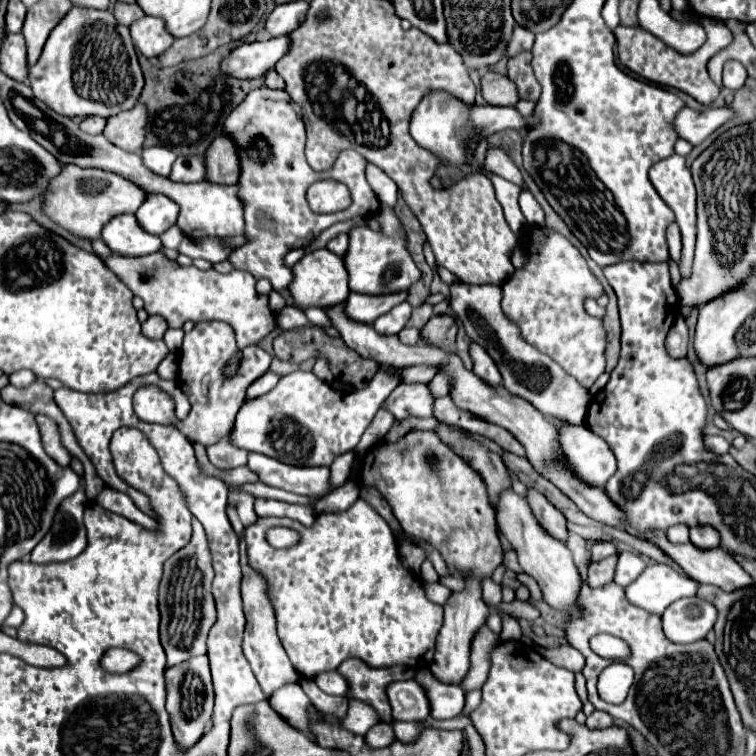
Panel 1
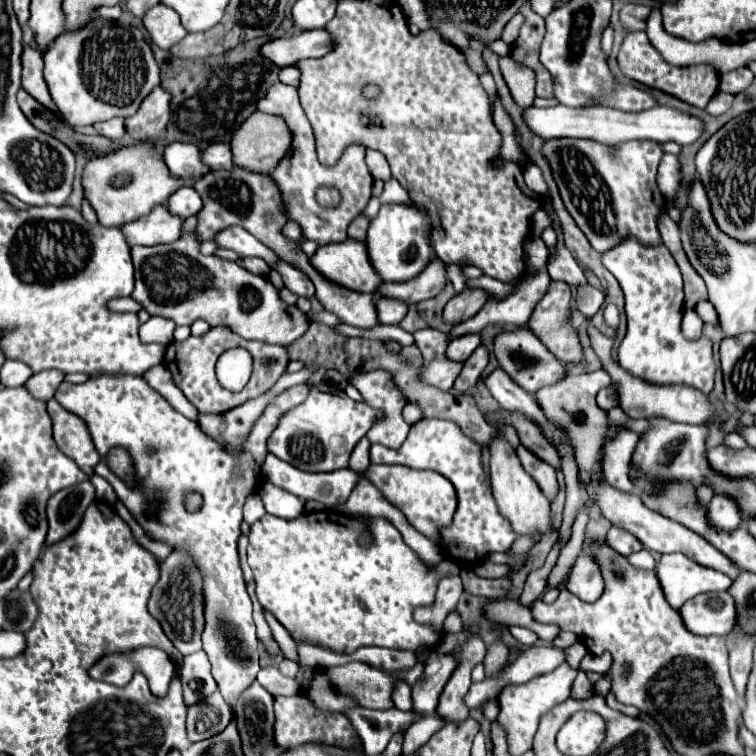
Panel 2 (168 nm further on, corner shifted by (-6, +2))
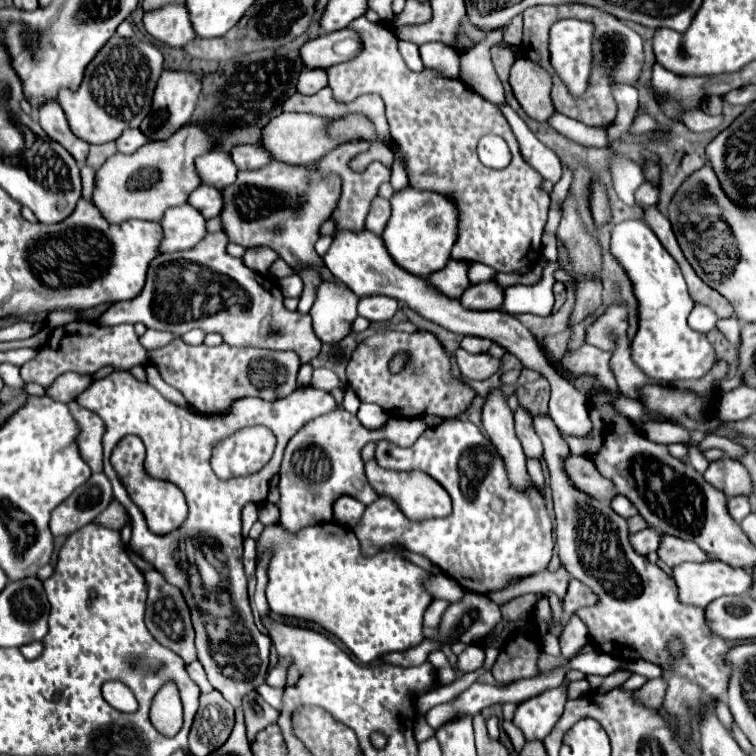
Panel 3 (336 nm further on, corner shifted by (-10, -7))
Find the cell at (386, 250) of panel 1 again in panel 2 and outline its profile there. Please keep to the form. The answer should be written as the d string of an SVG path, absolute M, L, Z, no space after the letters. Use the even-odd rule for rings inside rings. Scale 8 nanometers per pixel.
M387 203L381 205L379 215L371 221L367 233L367 249L371 263L385 281L407 281L419 275L431 261L431 217L417 205Z

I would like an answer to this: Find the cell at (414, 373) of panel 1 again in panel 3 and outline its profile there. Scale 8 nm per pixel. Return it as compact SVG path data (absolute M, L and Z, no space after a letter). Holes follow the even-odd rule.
M465 336L465 338L461 340L461 348L467 350L469 354L471 354L471 352L473 352L473 354L483 354L483 352L489 350L491 344L493 344L493 342L489 342L487 338L477 338L477 336Z

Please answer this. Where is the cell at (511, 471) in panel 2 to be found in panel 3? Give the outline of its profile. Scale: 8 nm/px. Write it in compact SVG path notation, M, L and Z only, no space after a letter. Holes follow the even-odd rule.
M493 390L483 406L483 428L493 442L495 450L503 458L507 478L517 492L525 492L531 486L527 472L527 458L513 428L513 412L507 406L507 398L501 390Z

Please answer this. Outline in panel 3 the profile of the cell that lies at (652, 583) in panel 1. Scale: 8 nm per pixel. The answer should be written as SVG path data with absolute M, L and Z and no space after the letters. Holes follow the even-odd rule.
M709 560L707 564L691 564L691 562L679 564L673 568L673 580L679 590L679 602L687 606L697 606L697 608L705 608L711 600L721 598L721 596L745 594L749 592L751 582L753 582L749 570L731 568L729 564L723 564L719 560Z

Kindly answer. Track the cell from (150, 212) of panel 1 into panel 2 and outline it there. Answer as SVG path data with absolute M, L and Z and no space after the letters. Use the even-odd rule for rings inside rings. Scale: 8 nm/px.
M181 187L179 191L175 191L167 203L169 211L173 215L181 215L181 217L191 217L197 215L203 207L203 201L199 197L199 193L193 187Z

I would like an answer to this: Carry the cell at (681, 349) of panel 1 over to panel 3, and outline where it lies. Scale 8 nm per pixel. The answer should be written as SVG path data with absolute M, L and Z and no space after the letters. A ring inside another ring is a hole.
M695 306L689 316L689 326L701 334L707 334L709 330L713 330L715 322L717 322L715 312L711 312L709 308L703 308L703 306Z

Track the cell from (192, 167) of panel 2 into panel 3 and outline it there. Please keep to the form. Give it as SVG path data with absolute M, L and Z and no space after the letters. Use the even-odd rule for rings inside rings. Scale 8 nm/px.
M217 150L199 156L195 160L195 172L201 178L201 184L213 186L217 190L221 190L227 184L233 184L237 176L231 156L227 152L217 152Z

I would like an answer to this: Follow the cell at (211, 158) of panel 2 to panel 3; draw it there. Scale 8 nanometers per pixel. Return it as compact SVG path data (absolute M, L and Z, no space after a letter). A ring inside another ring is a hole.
M245 144L231 148L231 158L237 170L255 170L271 162L271 154L259 144Z

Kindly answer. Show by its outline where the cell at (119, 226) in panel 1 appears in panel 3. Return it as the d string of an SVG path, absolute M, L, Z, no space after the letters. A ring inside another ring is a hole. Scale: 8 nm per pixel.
M189 204L169 208L159 224L163 228L163 238L159 242L161 254L193 248L207 234L205 218Z

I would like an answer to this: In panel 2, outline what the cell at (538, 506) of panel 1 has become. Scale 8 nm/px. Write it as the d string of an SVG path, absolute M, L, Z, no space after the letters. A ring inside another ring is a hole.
M523 445L517 447L517 455L521 459L523 469L537 481L537 485L541 487L541 491L547 497L553 497L557 493L557 475L555 475L557 471L551 465L543 463L537 455L533 455L531 451L527 451L527 447L523 447Z

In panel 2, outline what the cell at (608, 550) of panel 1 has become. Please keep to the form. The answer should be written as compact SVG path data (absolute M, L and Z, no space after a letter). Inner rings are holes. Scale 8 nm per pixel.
M611 527L607 533L607 543L621 555L631 555L633 551L641 551L643 545L639 543L639 539L635 539L635 535L631 535L629 531L623 531L619 527Z

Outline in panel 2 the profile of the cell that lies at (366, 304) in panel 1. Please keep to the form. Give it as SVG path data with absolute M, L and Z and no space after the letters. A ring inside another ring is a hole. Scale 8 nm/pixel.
M435 257L425 267L425 271L419 273L415 279L409 279L403 283L383 283L381 289L377 291L377 295L395 297L409 305L431 299L445 289L445 283L447 283L445 269L447 269L447 263L443 263L439 257Z

